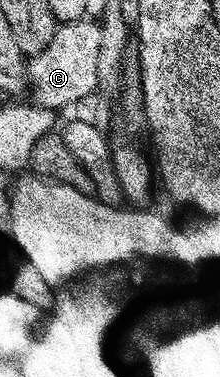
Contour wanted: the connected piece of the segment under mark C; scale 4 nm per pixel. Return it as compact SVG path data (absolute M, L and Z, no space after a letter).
M88 17L80 18L74 22L63 22L58 25L57 31L53 34L51 44L47 44L47 48L43 52L32 55L27 62L27 78L31 83L31 90L33 86L32 101L39 106L46 106L48 110L57 112L60 111L60 106L69 106L72 102L81 102L89 93L94 93L97 90L97 73L99 72L99 44L101 43L101 27L96 21L90 20Z

